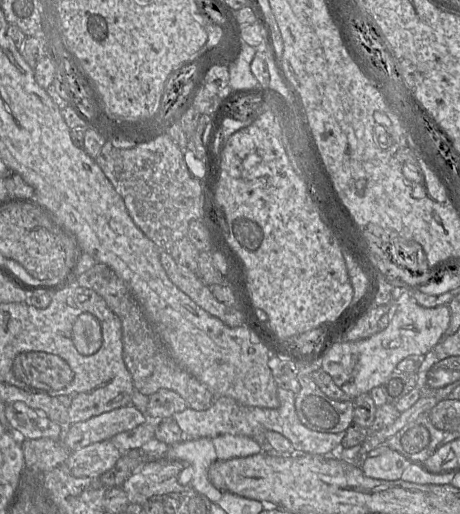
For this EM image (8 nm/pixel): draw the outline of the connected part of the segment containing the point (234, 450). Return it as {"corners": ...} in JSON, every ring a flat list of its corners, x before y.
{"corners":[[223,434,212,438,212,442,215,447,217,460,221,461,255,455,261,452,261,448,270,456,280,454,274,450,267,440,259,446,253,438,244,435]]}

